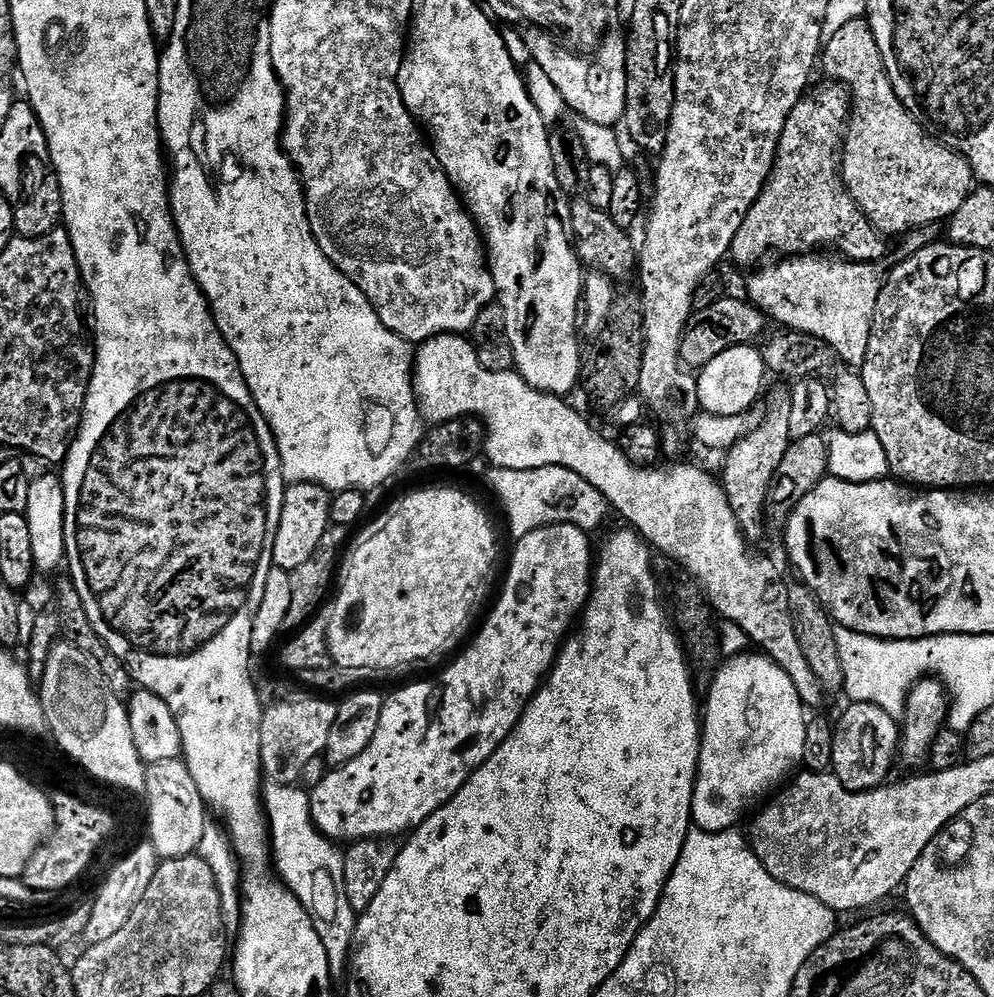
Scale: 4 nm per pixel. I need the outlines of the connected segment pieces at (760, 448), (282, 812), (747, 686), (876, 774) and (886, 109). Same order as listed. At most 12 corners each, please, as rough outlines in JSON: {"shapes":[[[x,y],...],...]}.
{"shapes":[[[789,407],[725,453],[720,481],[749,545],[791,441]],[[300,786],[262,803],[275,875],[308,911],[333,981],[358,913],[344,852],[316,828]],[[766,655],[721,663],[692,823],[736,823],[804,762],[804,701]],[[850,702],[833,727],[831,771],[872,791],[897,761],[900,726]],[[867,19],[827,37],[844,185],[893,238],[951,220],[965,156],[902,106]]]}

